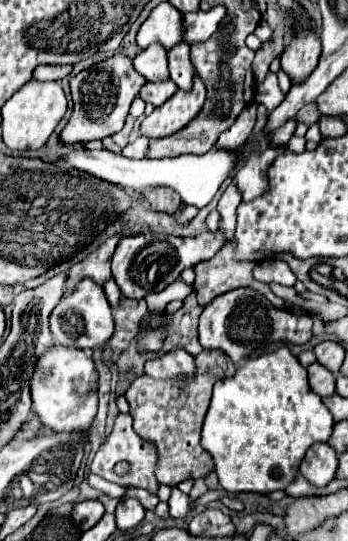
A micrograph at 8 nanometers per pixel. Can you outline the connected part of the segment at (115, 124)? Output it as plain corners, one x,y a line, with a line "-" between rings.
111,56
83,72
79,72
71,80
71,94
73,94
73,114
67,126
61,132
63,144
83,144
91,140
103,140
119,132
125,124
133,98
139,94
147,80
135,70
131,58
127,56

